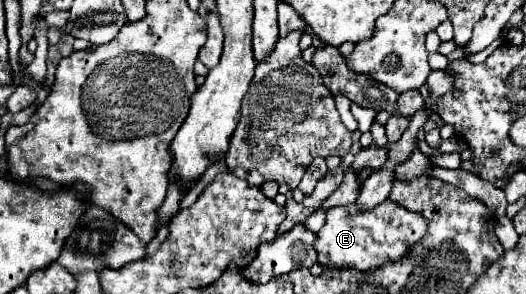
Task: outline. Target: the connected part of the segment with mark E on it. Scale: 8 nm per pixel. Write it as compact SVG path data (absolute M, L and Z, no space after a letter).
M385 199L379 207L373 207L367 213L355 211L355 203L345 207L333 207L327 211L327 223L317 233L317 251L319 263L335 269L363 269L373 271L389 261L403 259L409 249L423 239L427 233L427 219L415 211L403 209L399 203Z

